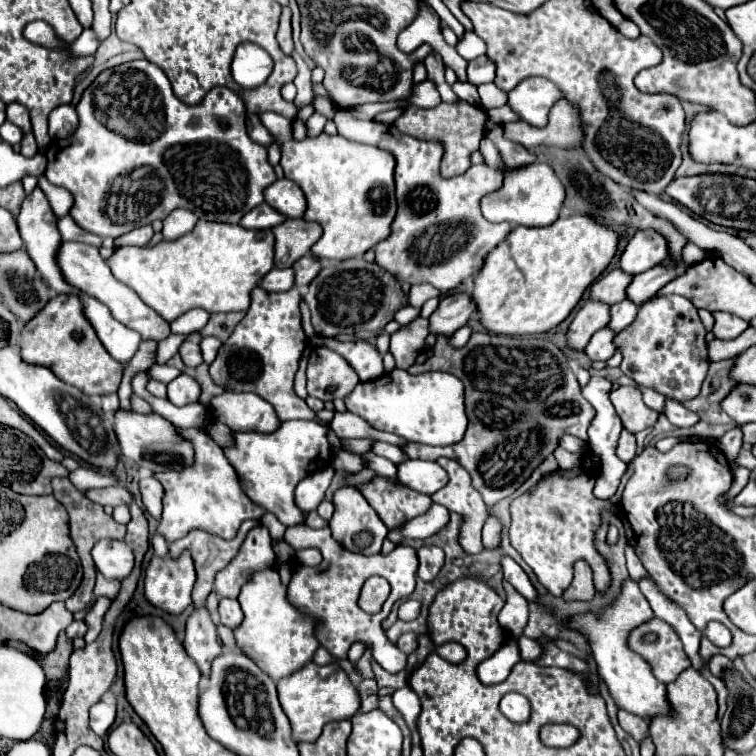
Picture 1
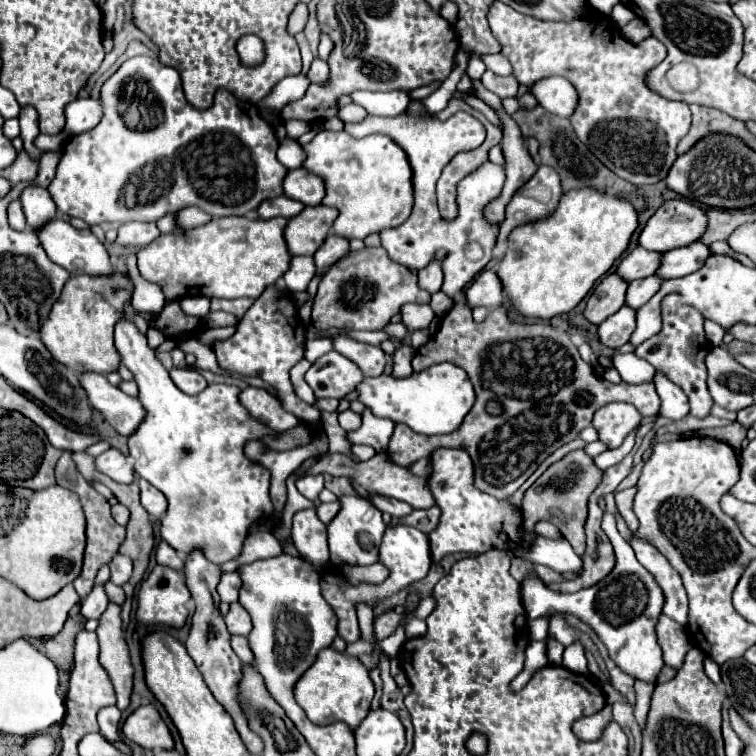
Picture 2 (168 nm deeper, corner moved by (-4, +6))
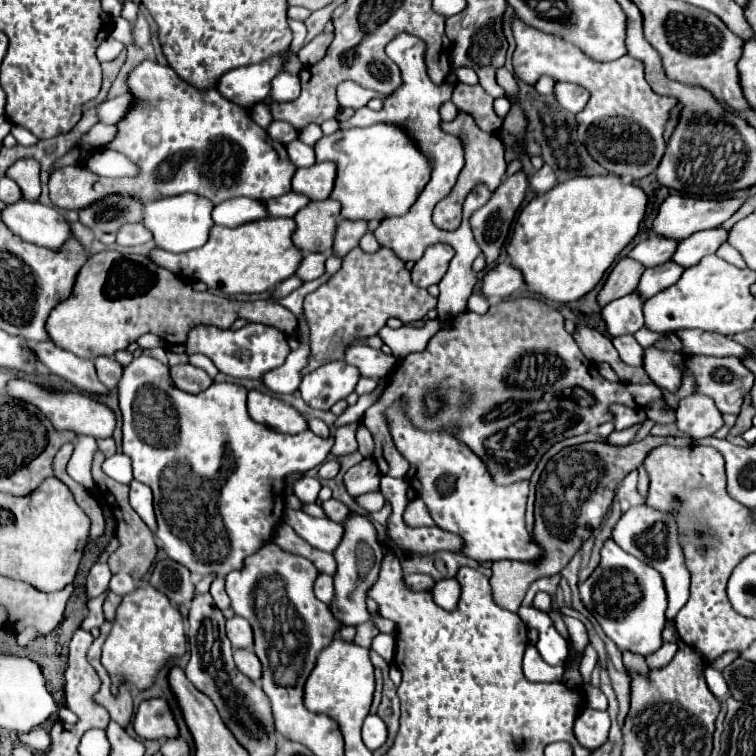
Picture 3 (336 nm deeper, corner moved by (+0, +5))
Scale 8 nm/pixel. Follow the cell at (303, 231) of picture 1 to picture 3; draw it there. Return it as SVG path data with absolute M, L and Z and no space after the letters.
M325 199L325 201L311 201L307 207L303 207L297 215L295 215L295 223L297 229L293 233L293 243L297 249L301 249L303 253L329 253L331 245L333 245L333 233L337 227L337 219L339 219L339 211L341 205L333 199Z

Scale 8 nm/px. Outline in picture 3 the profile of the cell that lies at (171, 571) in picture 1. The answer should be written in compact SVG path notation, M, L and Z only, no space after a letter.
M147 585L123 597L113 621L113 629L103 643L101 663L113 679L113 693L121 681L143 691L153 685L153 677L163 667L163 663L183 655L185 649L187 639L179 609L169 599L165 599L165 593L153 589L153 585Z

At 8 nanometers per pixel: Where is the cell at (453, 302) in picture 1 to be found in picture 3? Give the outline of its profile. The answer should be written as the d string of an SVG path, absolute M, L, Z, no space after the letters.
M499 263L491 271L487 271L483 281L481 281L481 293L487 299L491 299L491 297L509 297L519 287L523 287L523 277L509 263Z

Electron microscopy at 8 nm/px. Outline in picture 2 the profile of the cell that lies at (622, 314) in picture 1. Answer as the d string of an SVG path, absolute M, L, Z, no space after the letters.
M649 276L645 280L633 280L629 282L629 290L627 290L627 304L631 308L641 308L663 284L663 278L659 276Z

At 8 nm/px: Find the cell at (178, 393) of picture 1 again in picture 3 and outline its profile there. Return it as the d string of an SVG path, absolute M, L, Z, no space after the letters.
M175 365L169 369L171 371L171 379L173 383L181 389L181 391L189 391L189 393L201 393L205 387L209 387L213 383L213 379L199 367L193 365Z

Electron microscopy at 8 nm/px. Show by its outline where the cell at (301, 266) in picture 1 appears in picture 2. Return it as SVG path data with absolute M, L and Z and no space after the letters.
M329 234L325 244L313 256L315 264L317 264L317 270L331 268L347 252L349 252L349 238L343 238L343 236L337 236L337 234Z

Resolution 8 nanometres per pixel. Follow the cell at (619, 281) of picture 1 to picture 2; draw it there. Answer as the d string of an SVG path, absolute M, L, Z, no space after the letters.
M637 246L631 254L627 254L619 268L615 270L623 280L631 282L637 278L647 278L653 276L661 264L661 252L649 252L643 246Z

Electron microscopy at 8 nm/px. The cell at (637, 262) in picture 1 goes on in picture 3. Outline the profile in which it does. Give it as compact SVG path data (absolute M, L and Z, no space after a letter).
M671 195L667 197L661 207L659 213L653 221L651 231L659 237L673 237L673 241L683 241L689 235L697 233L697 231L705 231L705 229L713 229L719 227L725 219L729 219L739 207L741 207L741 199L723 199L723 201L705 201L705 199L691 199L691 197L681 197L681 195Z

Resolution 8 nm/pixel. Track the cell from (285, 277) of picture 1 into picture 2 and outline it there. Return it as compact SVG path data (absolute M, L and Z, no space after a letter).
M295 256L291 260L289 270L283 276L283 284L291 292L303 292L303 290L307 290L307 284L315 276L315 272L317 272L317 268L315 268L315 260L311 256Z

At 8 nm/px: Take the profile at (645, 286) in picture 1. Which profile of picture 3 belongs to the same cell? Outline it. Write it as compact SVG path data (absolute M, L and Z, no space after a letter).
M707 229L693 233L693 237L687 237L677 245L677 253L673 253L671 261L681 265L683 269L697 265L705 255L711 255L717 251L717 247L727 241L727 231L725 229Z

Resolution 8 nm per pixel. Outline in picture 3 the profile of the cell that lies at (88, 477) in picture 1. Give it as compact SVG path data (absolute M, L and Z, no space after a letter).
M115 453L113 457L107 457L103 463L103 473L119 483L129 483L133 479L131 475L131 461L123 453Z

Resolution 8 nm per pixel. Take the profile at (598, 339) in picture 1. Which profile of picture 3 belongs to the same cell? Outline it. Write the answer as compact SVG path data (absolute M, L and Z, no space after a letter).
M637 293L625 295L625 297L609 303L601 311L607 333L611 337L621 337L625 333L637 333L637 329L643 327L641 305L643 305L643 299L637 297Z

